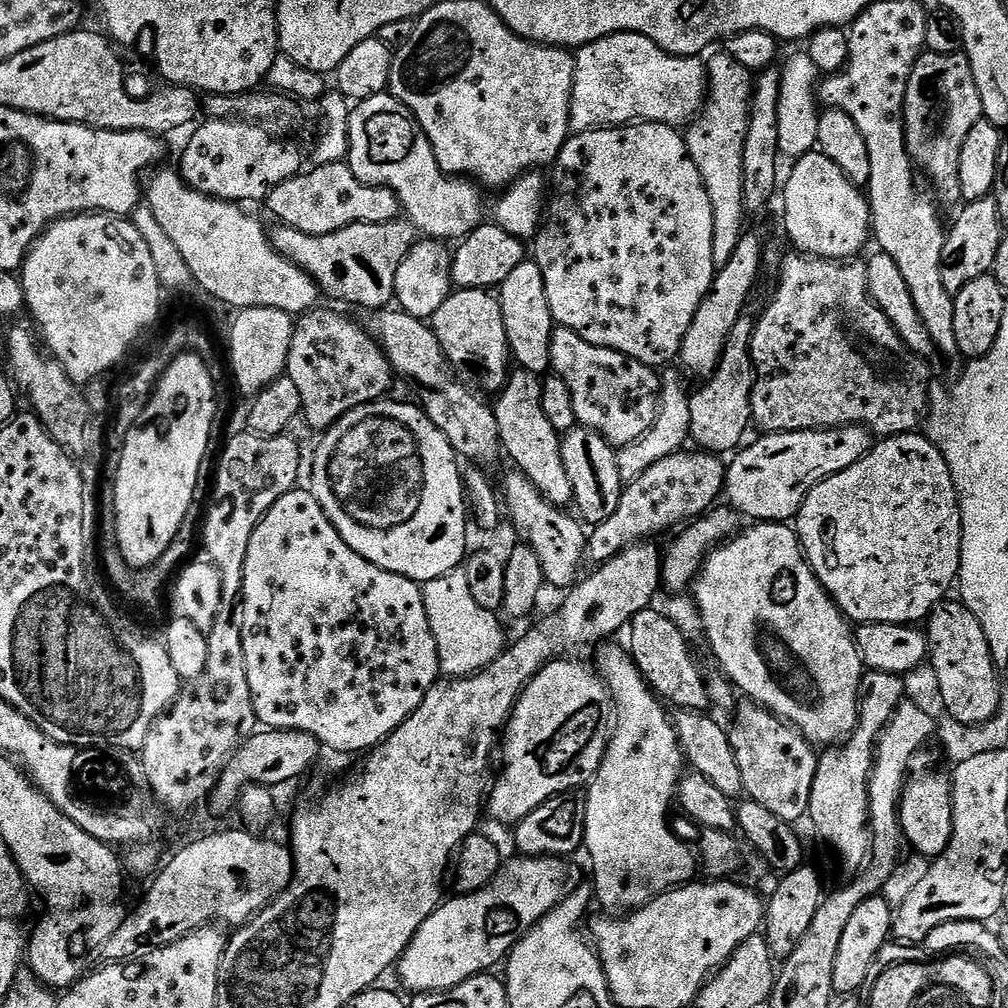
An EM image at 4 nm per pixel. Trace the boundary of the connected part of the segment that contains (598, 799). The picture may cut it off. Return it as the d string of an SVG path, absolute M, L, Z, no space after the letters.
M616 642L605 643L603 645L603 647L601 647L601 648L604 648L604 647L605 648L602 649L601 652L597 654L596 660L594 659L594 667L595 667L596 671L599 672L601 680L604 681L604 685L607 686L608 693L610 693L612 695L612 706L614 709L614 727L608 737L608 749L604 752L604 757L602 758L602 762L600 763L600 768L598 771L596 771L596 777L594 777L592 779L592 781L590 781L590 783L587 785L587 788L586 788L586 826L584 827L583 847L586 849L586 852L587 852L587 848L588 848L588 856L590 859L592 859L592 880L593 880L593 882L591 881L591 883L594 885L595 903L597 905L600 903L601 906L604 907L601 909L603 909L603 911L605 913L620 914L620 913L623 913L625 910L635 910L638 908L642 908L642 907L644 907L645 904L649 904L651 902L651 900L653 900L654 898L658 898L660 895L662 895L662 893L669 892L669 890L672 888L679 888L680 885L682 885L682 884L693 883L693 881L695 881L698 876L698 856L697 856L697 853L695 851L693 851L693 849L691 852L691 850L688 849L686 845L676 844L676 836L674 833L672 833L671 826L668 825L668 811L671 810L672 804L673 804L673 808L674 808L674 801L677 799L678 789L680 787L680 778L681 778L681 776L685 775L685 772L686 772L686 757L684 755L684 749L680 747L680 743L678 742L678 738L676 737L675 723L673 723L673 721L670 719L670 716L667 716L667 714L664 713L665 705L663 703L661 703L661 701L658 699L656 693L653 692L651 688L649 688L647 680L645 680L643 674L638 670L638 666L636 665L636 663L634 663L634 661L632 661L631 655L629 655L629 653L627 651L625 651L625 649L623 647L621 647L621 645L620 645L620 648L621 648L620 649L618 645L612 644L612 643L616 643Z

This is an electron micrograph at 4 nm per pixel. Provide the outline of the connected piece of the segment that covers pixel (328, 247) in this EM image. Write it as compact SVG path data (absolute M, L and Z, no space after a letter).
M399 223L351 224L325 236L302 234L302 230L276 226L270 239L281 254L298 265L314 281L325 297L361 304L368 310L384 310L393 303L398 266L408 256L418 235L412 228L399 228Z

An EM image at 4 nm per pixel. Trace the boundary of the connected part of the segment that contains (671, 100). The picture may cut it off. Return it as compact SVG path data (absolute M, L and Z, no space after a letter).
M615 32L585 44L574 56L574 82L570 102L570 129L573 133L595 128L615 128L637 122L668 124L679 129L699 113L706 99L706 64L694 56L672 56L650 38L633 32Z

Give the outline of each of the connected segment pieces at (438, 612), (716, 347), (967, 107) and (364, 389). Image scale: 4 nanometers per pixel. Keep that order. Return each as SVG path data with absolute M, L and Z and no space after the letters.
M463 567L454 569L442 578L434 578L423 585L422 591L441 673L448 678L459 678L475 676L477 672L488 669L504 651L506 636L503 631L500 633L501 617L493 609L483 608L474 602L474 594L470 594Z
M752 230L745 231L740 237L734 254L730 254L728 261L716 269L716 277L712 280L706 298L698 306L686 336L682 338L678 364L689 377L702 376L708 378L719 365L720 356L724 352L731 328L745 315L744 307L752 296L752 287L760 276L760 267L764 264L764 240Z
M925 51L918 57L906 86L904 137L909 156L922 172L924 167L932 183L931 191L937 197L945 196L948 200L957 201L961 199L958 158L962 142L966 142L966 134L970 134L970 129L981 120L983 114L982 98L978 94L967 56L947 56Z
M320 311L306 312L295 321L286 374L290 382L298 386L302 420L312 428L327 430L337 424L342 414L346 414L351 408L385 399L391 393L388 391L392 388L394 373L392 364L385 358L384 350L380 347L379 339L371 336L363 323L355 324L350 317L343 316L340 312Z

